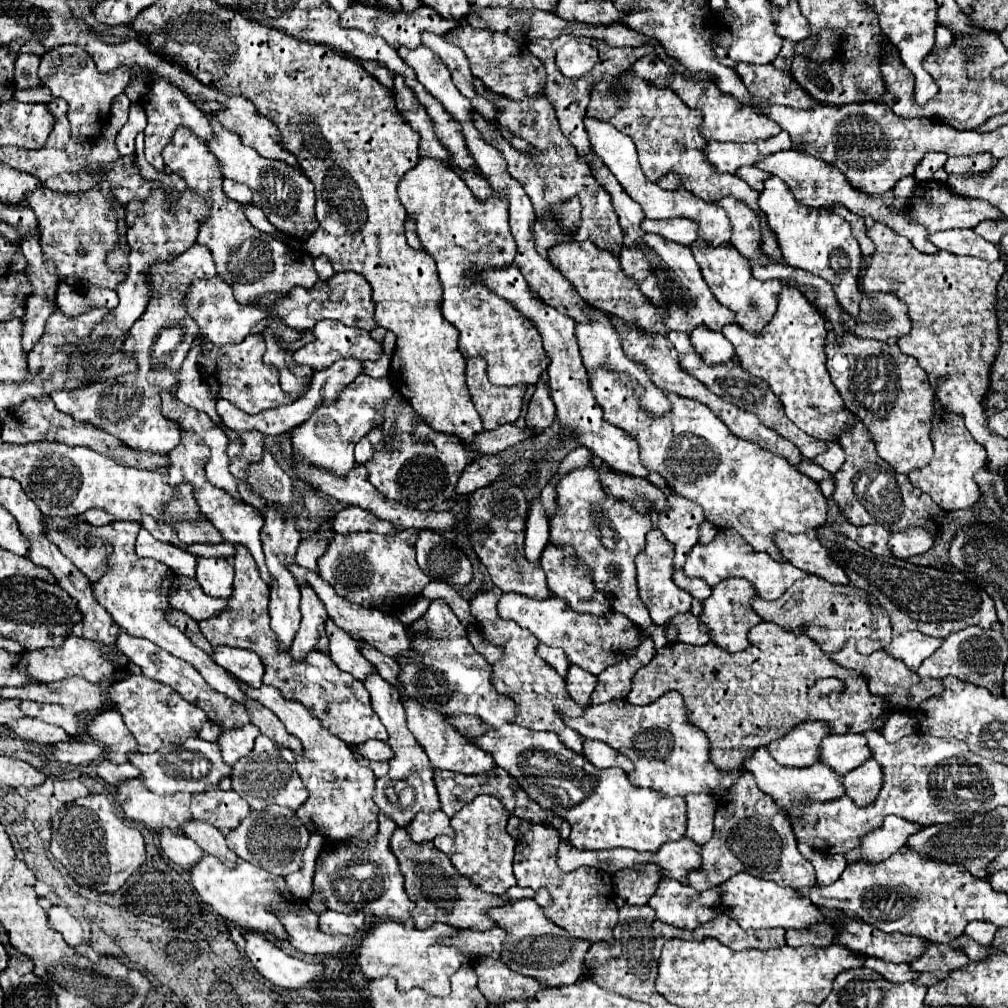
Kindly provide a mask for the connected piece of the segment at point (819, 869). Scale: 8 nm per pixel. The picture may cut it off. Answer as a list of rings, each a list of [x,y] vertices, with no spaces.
[[[799,842],[799,852],[815,866],[819,886],[827,886],[827,884],[835,882],[841,876],[841,872],[845,870],[845,866],[847,866],[847,860],[845,860],[843,854],[825,856],[825,854],[815,852],[809,844],[803,844],[803,842]]]

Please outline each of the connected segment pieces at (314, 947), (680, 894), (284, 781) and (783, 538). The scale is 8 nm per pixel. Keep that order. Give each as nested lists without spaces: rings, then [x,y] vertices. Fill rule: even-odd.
[[[299,904],[289,910],[273,910],[273,912],[281,920],[291,946],[305,954],[337,954],[355,942],[355,938],[351,936],[323,934],[317,928],[315,912],[311,912],[307,904]]]
[[[661,880],[657,886],[657,892],[651,896],[649,906],[657,912],[657,918],[665,924],[677,926],[677,928],[685,928],[685,930],[695,930],[699,924],[705,924],[709,920],[713,920],[715,916],[721,914],[719,908],[719,888],[711,888],[711,890],[703,890],[699,898],[689,898],[689,886],[683,886],[675,880]]]
[[[263,734],[255,738],[255,748],[249,752],[249,756],[243,756],[243,760],[237,760],[233,764],[231,782],[235,792],[239,792],[239,796],[243,796],[253,810],[267,808],[269,804],[279,804],[297,810],[307,798],[307,788],[295,770],[293,752],[279,746],[277,742]]]
[[[807,530],[801,534],[777,532],[775,544],[781,550],[783,558],[789,560],[793,566],[801,568],[803,572],[817,574],[831,584],[849,584],[847,574],[843,572],[843,568],[839,568],[839,564],[835,564],[833,572],[833,560],[829,552],[821,546],[815,530]]]

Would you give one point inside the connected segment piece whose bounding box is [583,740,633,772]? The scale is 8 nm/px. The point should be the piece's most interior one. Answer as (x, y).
(603, 756)

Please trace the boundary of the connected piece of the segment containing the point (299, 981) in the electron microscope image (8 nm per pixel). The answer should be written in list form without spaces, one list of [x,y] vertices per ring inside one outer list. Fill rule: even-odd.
[[[259,932],[245,934],[245,954],[261,976],[281,988],[301,988],[323,974],[321,964],[307,964],[285,954]]]

